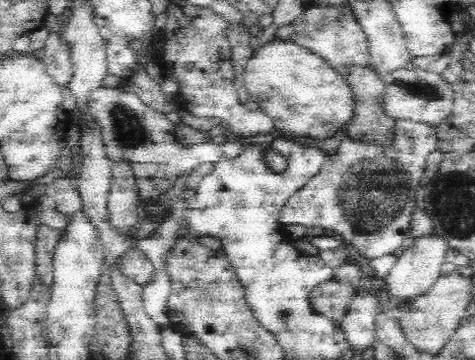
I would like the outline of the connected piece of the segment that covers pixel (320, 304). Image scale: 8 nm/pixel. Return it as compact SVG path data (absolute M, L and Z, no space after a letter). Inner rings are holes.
M334 279L322 283L310 294L312 311L339 325L345 313L348 313L348 307L354 299L355 292L356 287Z

